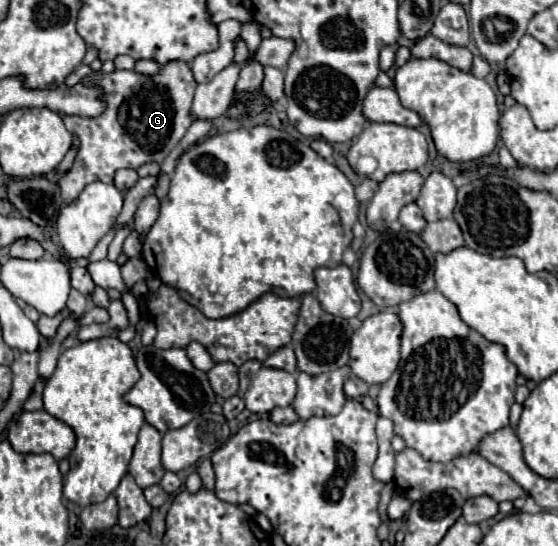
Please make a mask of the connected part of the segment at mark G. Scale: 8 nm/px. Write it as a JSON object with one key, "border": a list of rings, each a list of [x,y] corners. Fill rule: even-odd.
{"border":[[[168,61],[158,75],[146,77],[134,71],[112,71],[82,79],[86,85],[102,87],[108,109],[100,117],[64,117],[64,125],[80,139],[74,165],[60,179],[64,205],[74,201],[78,193],[94,181],[112,183],[114,173],[122,167],[138,169],[144,163],[162,163],[178,145],[192,125],[190,105],[196,89],[192,69],[184,61]]]}

